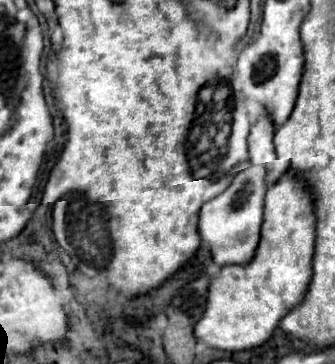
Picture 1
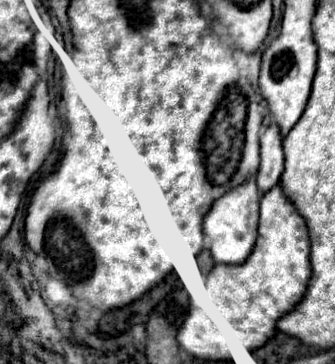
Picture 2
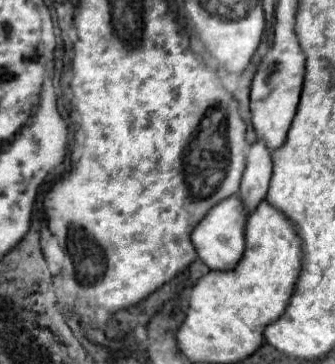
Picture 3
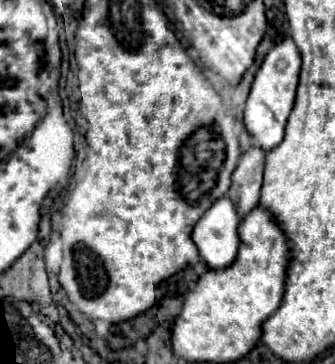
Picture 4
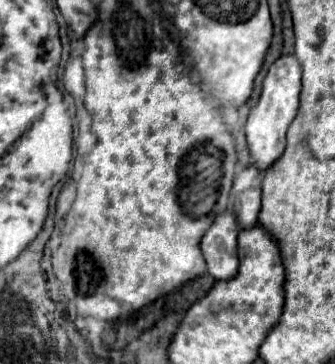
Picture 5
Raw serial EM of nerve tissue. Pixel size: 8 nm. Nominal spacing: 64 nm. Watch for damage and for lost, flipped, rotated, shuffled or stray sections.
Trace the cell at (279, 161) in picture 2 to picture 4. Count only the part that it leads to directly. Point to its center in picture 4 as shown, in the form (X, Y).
(247, 179)

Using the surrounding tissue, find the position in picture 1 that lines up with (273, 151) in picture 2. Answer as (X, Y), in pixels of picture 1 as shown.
(258, 156)

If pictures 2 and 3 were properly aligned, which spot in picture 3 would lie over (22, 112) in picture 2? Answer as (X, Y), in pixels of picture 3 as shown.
(28, 109)

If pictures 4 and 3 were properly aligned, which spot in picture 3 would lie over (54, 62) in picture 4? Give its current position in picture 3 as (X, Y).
(51, 55)

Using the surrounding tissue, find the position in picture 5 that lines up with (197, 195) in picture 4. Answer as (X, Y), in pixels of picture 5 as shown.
(200, 202)

